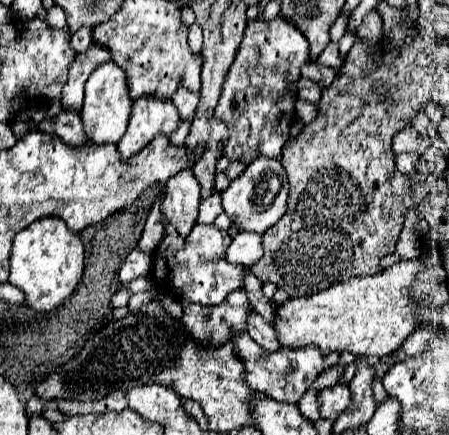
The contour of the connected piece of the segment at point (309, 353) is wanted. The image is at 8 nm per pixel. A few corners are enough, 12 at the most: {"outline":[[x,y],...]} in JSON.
{"outline":[[232,337],[256,391],[300,403],[326,359],[310,349],[268,353]]}

